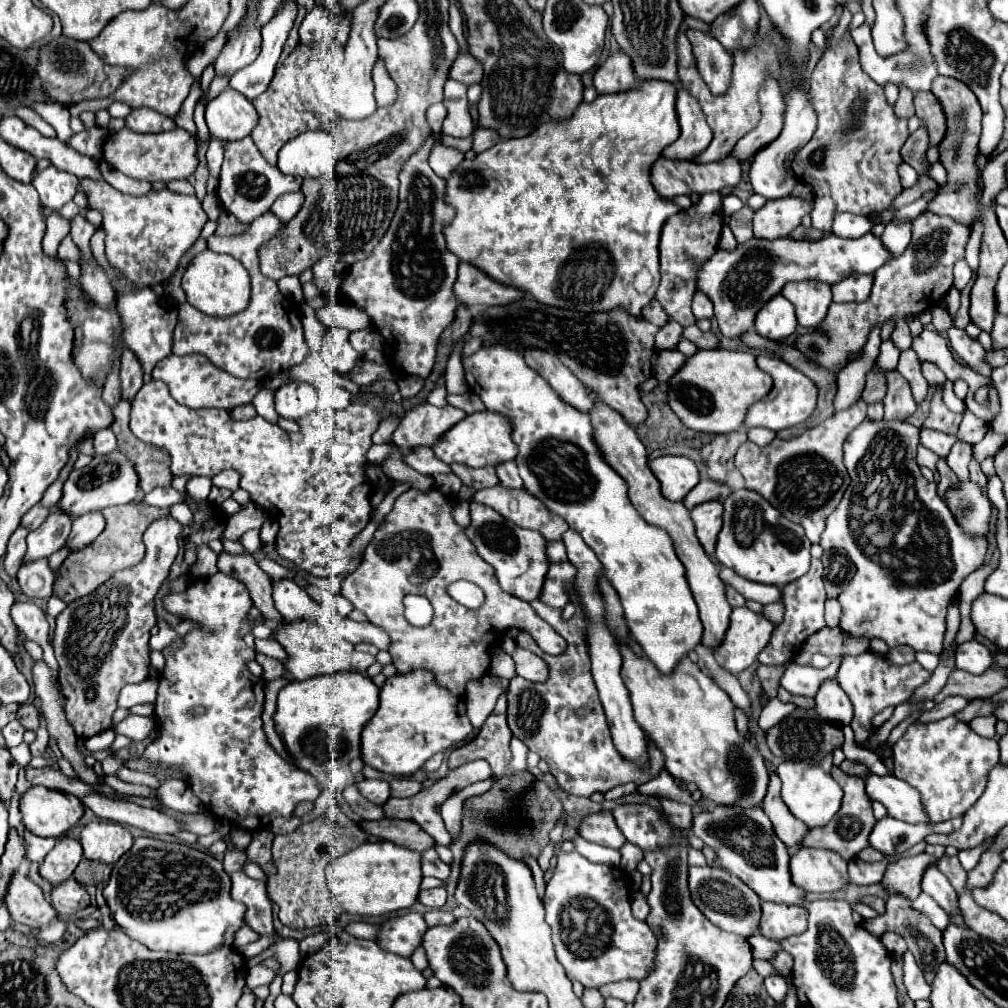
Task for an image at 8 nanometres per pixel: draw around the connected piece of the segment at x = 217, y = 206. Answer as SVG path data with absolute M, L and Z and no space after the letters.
M207 193L205 199L203 199L203 209L205 209L207 217L215 221L219 217L219 213L221 213L221 201L219 201L219 197L215 193Z

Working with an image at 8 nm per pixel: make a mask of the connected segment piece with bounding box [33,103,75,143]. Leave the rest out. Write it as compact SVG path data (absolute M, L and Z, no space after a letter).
M53 103L53 105L33 105L33 109L49 123L49 125L53 125L53 129L59 133L59 141L63 141L63 143L67 143L75 133L73 133L73 129L69 127L69 111L67 111L67 107L61 107L61 105L57 105L57 103Z

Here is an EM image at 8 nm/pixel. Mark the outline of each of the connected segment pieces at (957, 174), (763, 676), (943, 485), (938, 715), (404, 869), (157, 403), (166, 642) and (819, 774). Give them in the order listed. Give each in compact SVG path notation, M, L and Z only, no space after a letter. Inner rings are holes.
M937 75L931 91L935 93L935 97L939 97L945 113L947 113L947 137L943 139L943 143L939 145L941 149L941 163L947 169L947 185L941 187L939 195L929 203L929 211L939 213L939 215L949 215L959 223L965 225L973 225L975 223L975 155L977 155L977 143L979 143L979 135L981 135L981 109L979 109L979 101L973 95L971 89L967 89L967 85L963 85L961 81L955 81L951 77L943 77Z
M787 661L785 665L777 665L777 667L765 667L765 669L757 669L757 675L761 679L761 687L769 693L769 697L777 697L777 689L779 689L779 679L783 675L783 671L791 665L791 661Z
M941 457L939 463L937 463L937 471L939 471L939 475L941 475L941 479L939 479L939 483L937 483L937 489L939 489L939 495L945 499L947 491L953 489L953 487L959 483L959 479L957 479L957 475L951 471L951 467L947 465L947 461L945 461L943 457Z
M947 697L941 703L937 703L931 711L923 711L915 723L929 723L929 721L939 721L949 715L955 715L959 709L963 709L963 705L967 705L967 701L969 699L963 697Z
M393 841L359 845L353 851L333 859L327 867L327 885L339 907L347 913L365 917L379 917L411 907L417 901L421 879L421 853L395 845Z
M163 381L145 383L131 403L131 431L145 443L165 447L171 453L171 473L173 475L205 475L213 477L223 469L237 469L241 473L241 489L251 495L251 501L263 505L269 515L279 523L275 545L277 553L295 563L297 569L307 571L313 577L339 577L347 573L345 551L351 539L365 529L369 523L369 497L373 483L365 481L367 451L373 445L371 437L379 427L381 409L387 403L387 393L373 393L367 403L351 401L345 409L313 411L299 421L297 433L287 433L279 425L263 419L261 415L249 421L233 421L229 411L223 409L191 409L177 403ZM257 425L269 425L267 431L257 433Z
M161 617L157 619L157 627L159 627L159 633L151 639L151 649L165 649L165 647L169 647L177 639L177 633Z
M833 753L823 757L819 763L799 763L799 761L785 761L777 767L777 775L783 781L783 801L789 807L789 811L801 819L807 827L821 827L831 821L831 817L839 811L843 791L841 787L833 781L831 776L831 767L833 767Z

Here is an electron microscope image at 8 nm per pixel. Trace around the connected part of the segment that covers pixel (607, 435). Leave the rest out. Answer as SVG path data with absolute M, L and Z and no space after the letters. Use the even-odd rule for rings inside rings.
M587 389L587 393L593 399L593 409L589 415L591 415L591 425L593 425L593 441L601 453L601 457L605 459L605 463L613 471L617 471L625 479L625 483L629 487L629 499L631 499L633 507L637 509L637 513L649 525L661 527L671 535L675 553L677 553L679 561L685 565L687 581L689 581L689 587L693 591L693 597L695 597L695 603L699 607L699 615L701 615L701 621L705 627L701 643L707 647L717 647L719 641L723 639L723 633L727 631L729 615L731 615L731 607L729 607L729 603L725 599L725 591L723 591L723 581L719 579L719 569L709 561L703 547L699 545L699 541L695 537L693 521L691 521L685 505L683 503L671 503L661 495L659 481L655 479L655 475L647 467L647 449L641 443L637 431L621 417L621 413L617 413L613 407L603 403L591 389Z

